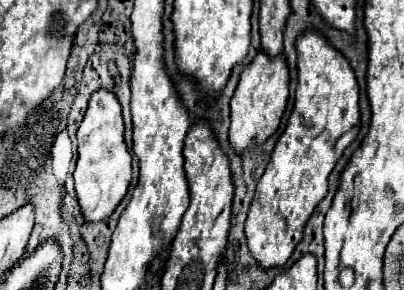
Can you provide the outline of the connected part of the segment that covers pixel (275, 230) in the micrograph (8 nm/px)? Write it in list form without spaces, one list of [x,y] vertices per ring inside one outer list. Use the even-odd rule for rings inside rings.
[[[309,29],[297,41],[299,85],[295,107],[271,161],[257,183],[245,223],[247,247],[259,267],[283,267],[303,237],[307,219],[329,191],[329,175],[361,129],[355,75],[321,33]]]

